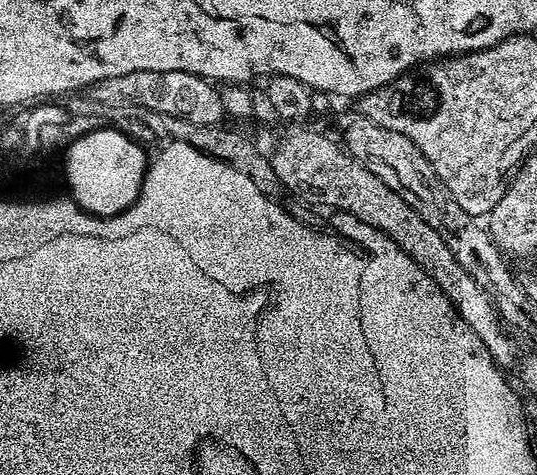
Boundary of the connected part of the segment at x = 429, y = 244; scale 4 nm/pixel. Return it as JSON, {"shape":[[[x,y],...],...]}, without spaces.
{"shape":[[[297,127],[294,133],[289,133],[277,146],[271,150],[271,160],[275,175],[278,176],[280,188],[287,191],[290,189],[294,198],[300,199],[306,206],[310,205],[313,201],[315,202],[333,202],[337,206],[344,206],[346,208],[352,208],[354,213],[360,214],[360,217],[365,218],[371,227],[375,227],[379,231],[383,231],[383,235],[387,235],[392,239],[395,244],[398,245],[403,251],[407,251],[407,255],[411,255],[411,259],[415,259],[415,263],[419,263],[419,267],[423,267],[423,271],[427,271],[427,275],[431,275],[431,279],[437,284],[447,295],[447,299],[453,308],[457,310],[457,314],[461,316],[466,323],[469,324],[471,329],[479,335],[479,339],[483,339],[483,343],[487,347],[489,354],[493,357],[493,361],[497,365],[500,365],[502,370],[509,371],[509,368],[516,366],[519,361],[519,352],[513,346],[513,341],[508,337],[506,330],[503,328],[503,322],[498,316],[497,310],[494,308],[494,304],[491,298],[488,297],[488,293],[483,289],[463,269],[462,264],[455,259],[455,255],[451,253],[447,243],[443,241],[439,231],[425,223],[423,219],[419,217],[389,187],[386,183],[383,183],[379,176],[375,175],[370,171],[366,165],[357,161],[348,151],[346,151],[340,144],[337,145],[329,137],[324,137],[321,133],[316,133],[313,129],[299,129],[303,127]]]}

